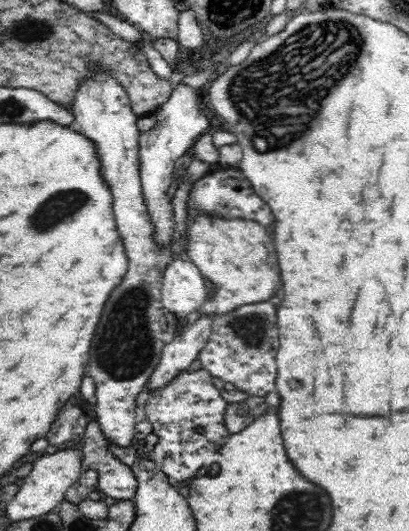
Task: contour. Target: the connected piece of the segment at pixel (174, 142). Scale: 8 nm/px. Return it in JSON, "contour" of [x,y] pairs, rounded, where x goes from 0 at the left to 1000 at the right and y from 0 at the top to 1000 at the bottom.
{"contour":[[[438,154],[423,160],[413,185],[381,205],[381,234],[340,258],[340,305],[345,311],[345,350],[350,369],[379,424],[379,450],[406,465],[430,450],[421,414],[421,382],[406,375],[406,356],[428,341],[430,299],[467,284],[477,266],[511,243],[511,230],[487,203],[499,185],[489,168]]]}

